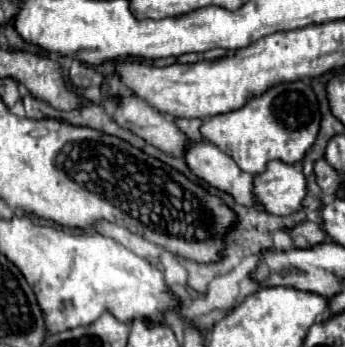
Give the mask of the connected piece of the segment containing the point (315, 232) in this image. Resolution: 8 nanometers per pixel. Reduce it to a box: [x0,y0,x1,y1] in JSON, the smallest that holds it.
[291,222,327,248]

